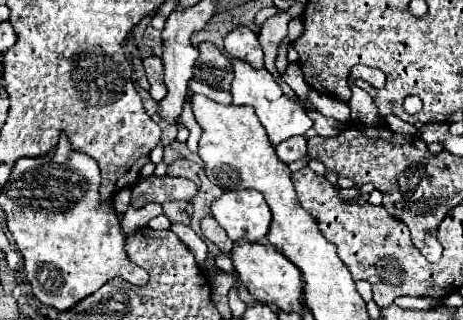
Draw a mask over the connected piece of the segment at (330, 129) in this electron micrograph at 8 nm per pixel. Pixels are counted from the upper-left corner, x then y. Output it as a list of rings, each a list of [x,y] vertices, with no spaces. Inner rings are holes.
[[[305,109],[307,115],[311,117],[313,121],[313,129],[317,131],[317,135],[323,135],[323,137],[333,137],[335,133],[339,133],[339,129],[343,129],[345,123],[341,121],[335,121],[335,119],[329,119],[325,115],[321,115],[317,109]]]

